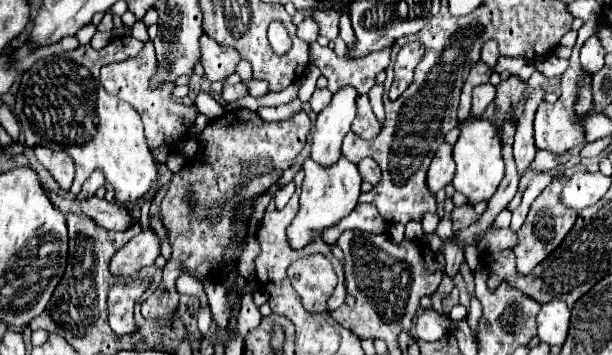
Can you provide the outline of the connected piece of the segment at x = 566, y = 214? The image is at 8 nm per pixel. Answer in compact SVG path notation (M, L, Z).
M554 178L552 184L548 184L540 192L540 196L530 206L530 212L528 212L522 228L516 232L518 234L518 248L512 248L512 252L516 254L520 274L530 274L530 270L534 266L538 266L554 248L558 248L558 244L564 240L564 236L574 226L574 220L578 214L560 202L560 194L562 194L562 188L566 186L566 180L568 178Z

